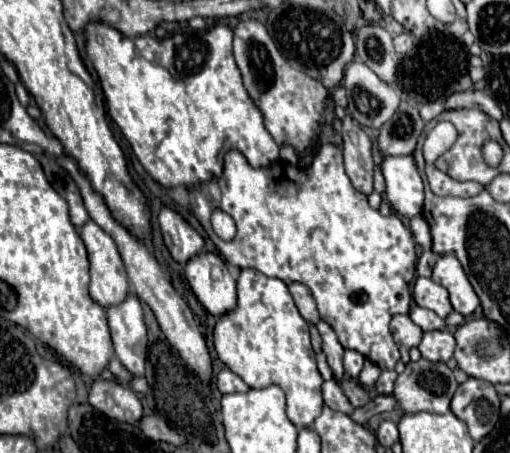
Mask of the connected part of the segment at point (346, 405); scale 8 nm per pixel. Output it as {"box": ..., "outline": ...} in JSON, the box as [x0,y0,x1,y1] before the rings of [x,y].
{"box":[322,380,354,414],"outline":[[[326,380],[322,384],[322,396],[324,396],[324,404],[328,408],[334,408],[334,410],[344,412],[344,414],[350,414],[354,410],[352,404],[348,402],[348,398],[344,396],[344,392],[340,390],[340,386],[334,380]]]}

